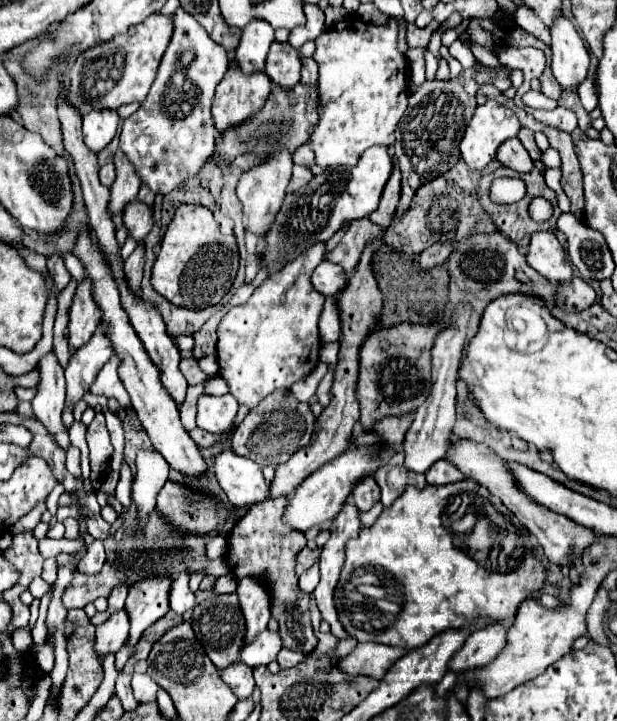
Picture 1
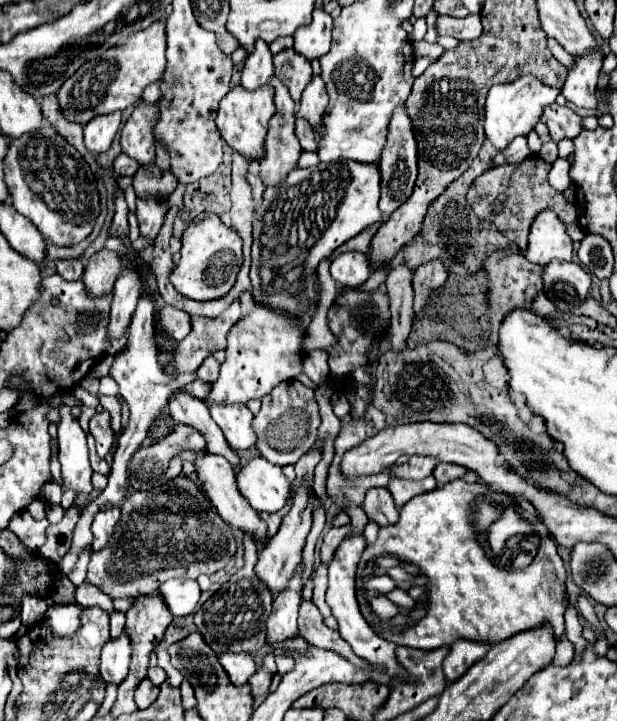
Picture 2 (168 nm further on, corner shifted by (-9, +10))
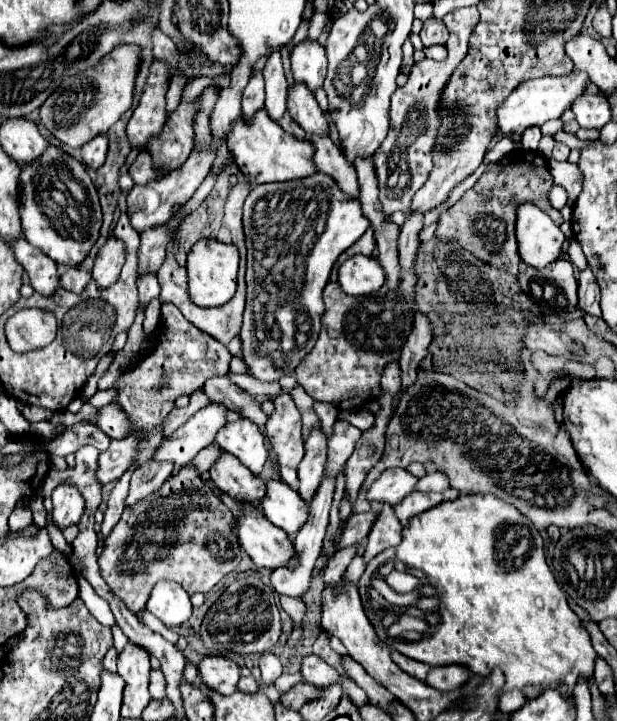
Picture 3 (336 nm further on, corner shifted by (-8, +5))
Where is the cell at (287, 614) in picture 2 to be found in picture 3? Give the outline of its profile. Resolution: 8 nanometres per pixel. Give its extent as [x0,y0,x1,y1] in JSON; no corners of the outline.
[271,478,335,600]

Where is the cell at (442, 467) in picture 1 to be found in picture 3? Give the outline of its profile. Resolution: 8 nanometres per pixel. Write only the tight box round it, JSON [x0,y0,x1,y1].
[417,470,451,492]

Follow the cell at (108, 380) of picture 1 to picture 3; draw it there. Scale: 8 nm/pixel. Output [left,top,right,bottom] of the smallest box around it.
[137,274,159,310]

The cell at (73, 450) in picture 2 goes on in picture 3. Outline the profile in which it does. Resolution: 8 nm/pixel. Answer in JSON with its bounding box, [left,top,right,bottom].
[53,482,83,528]

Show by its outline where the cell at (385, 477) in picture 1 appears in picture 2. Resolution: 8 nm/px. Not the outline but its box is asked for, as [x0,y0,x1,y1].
[390,475,438,507]

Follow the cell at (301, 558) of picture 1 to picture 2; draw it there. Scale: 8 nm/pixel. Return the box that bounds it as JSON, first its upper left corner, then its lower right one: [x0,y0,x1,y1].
[320,525,350,561]

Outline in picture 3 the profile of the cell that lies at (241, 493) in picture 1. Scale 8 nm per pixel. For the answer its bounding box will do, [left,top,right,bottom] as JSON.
[259,480,309,536]

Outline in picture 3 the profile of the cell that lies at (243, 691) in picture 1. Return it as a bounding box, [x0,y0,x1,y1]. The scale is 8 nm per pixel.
[197,656,241,694]

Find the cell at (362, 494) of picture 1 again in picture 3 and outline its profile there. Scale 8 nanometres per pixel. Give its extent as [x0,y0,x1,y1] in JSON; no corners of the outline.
[365,506,401,562]

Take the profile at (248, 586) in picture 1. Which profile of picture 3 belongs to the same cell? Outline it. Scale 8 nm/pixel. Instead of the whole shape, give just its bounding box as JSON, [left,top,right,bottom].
[297,430,327,506]

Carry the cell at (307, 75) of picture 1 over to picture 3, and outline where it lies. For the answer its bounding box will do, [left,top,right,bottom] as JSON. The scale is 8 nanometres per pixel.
[309,138,359,198]

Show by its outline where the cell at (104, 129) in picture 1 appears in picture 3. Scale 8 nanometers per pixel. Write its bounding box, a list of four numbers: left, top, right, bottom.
[81,134,107,168]

